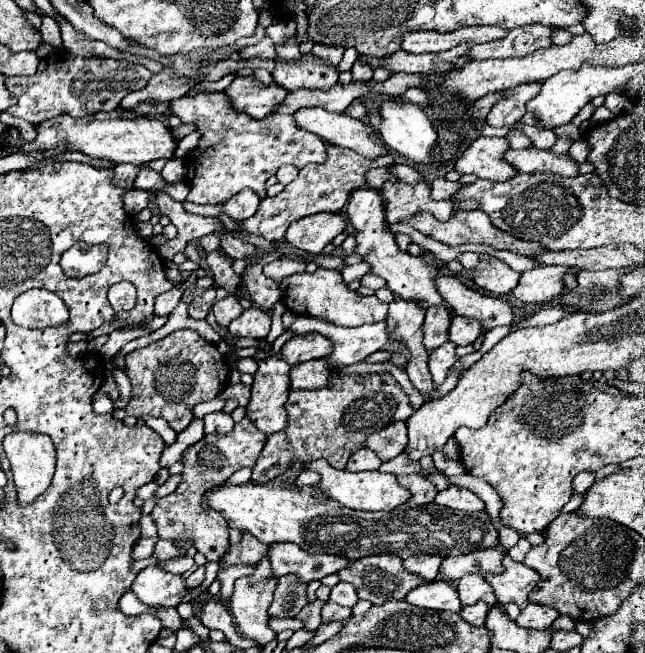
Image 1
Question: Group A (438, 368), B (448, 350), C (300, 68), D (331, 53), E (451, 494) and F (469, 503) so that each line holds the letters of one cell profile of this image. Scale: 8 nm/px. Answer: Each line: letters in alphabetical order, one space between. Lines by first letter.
A B
C
D
E F

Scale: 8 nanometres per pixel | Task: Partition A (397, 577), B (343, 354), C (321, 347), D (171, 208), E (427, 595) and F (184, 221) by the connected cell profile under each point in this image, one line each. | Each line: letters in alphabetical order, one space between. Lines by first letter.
A
B
C
D F
E

